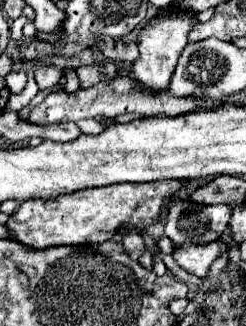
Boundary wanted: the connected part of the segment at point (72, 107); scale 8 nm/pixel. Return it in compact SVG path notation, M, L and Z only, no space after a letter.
M117 76L115 80L105 80L95 84L89 90L77 90L75 94L67 94L67 92L53 92L49 94L39 106L31 108L29 116L25 122L29 124L59 124L59 122L77 122L81 118L97 118L97 116L105 116L105 118L115 118L119 114L125 112L137 112L141 116L177 116L177 114L185 114L189 110L197 110L197 108L213 108L219 104L193 104L193 100L173 100L173 96L169 96L169 90L161 92L161 94L151 94L151 92L141 92L131 78L127 76Z

